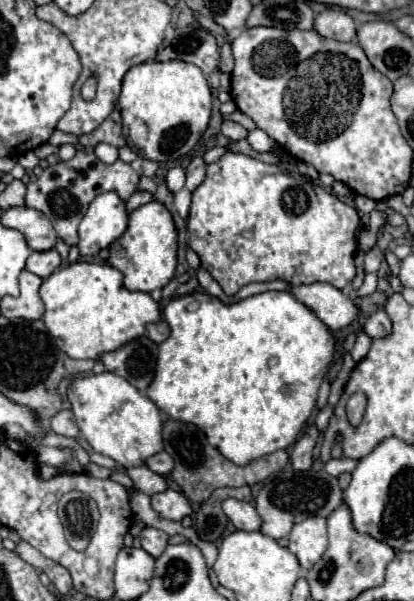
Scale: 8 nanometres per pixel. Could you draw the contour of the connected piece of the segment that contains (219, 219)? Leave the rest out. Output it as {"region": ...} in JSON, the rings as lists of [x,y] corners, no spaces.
{"region":[[[224,153],[220,157],[220,161],[208,165],[206,169],[206,179],[194,189],[192,193],[192,205],[190,205],[190,215],[188,215],[188,243],[190,247],[198,253],[200,257],[200,265],[206,267],[206,271],[220,283],[220,287],[224,289],[226,295],[236,295],[240,287],[248,285],[248,283],[256,283],[256,281],[274,281],[274,279],[284,279],[292,285],[304,285],[304,283],[330,283],[336,289],[344,289],[348,285],[348,281],[352,281],[356,277],[356,265],[354,265],[354,255],[356,255],[356,229],[360,223],[358,211],[356,207],[344,203],[340,197],[336,197],[334,193],[326,191],[324,187],[312,183],[312,179],[304,177],[304,175],[290,175],[290,173],[262,173],[264,163],[256,161],[248,155],[242,153]]]}

